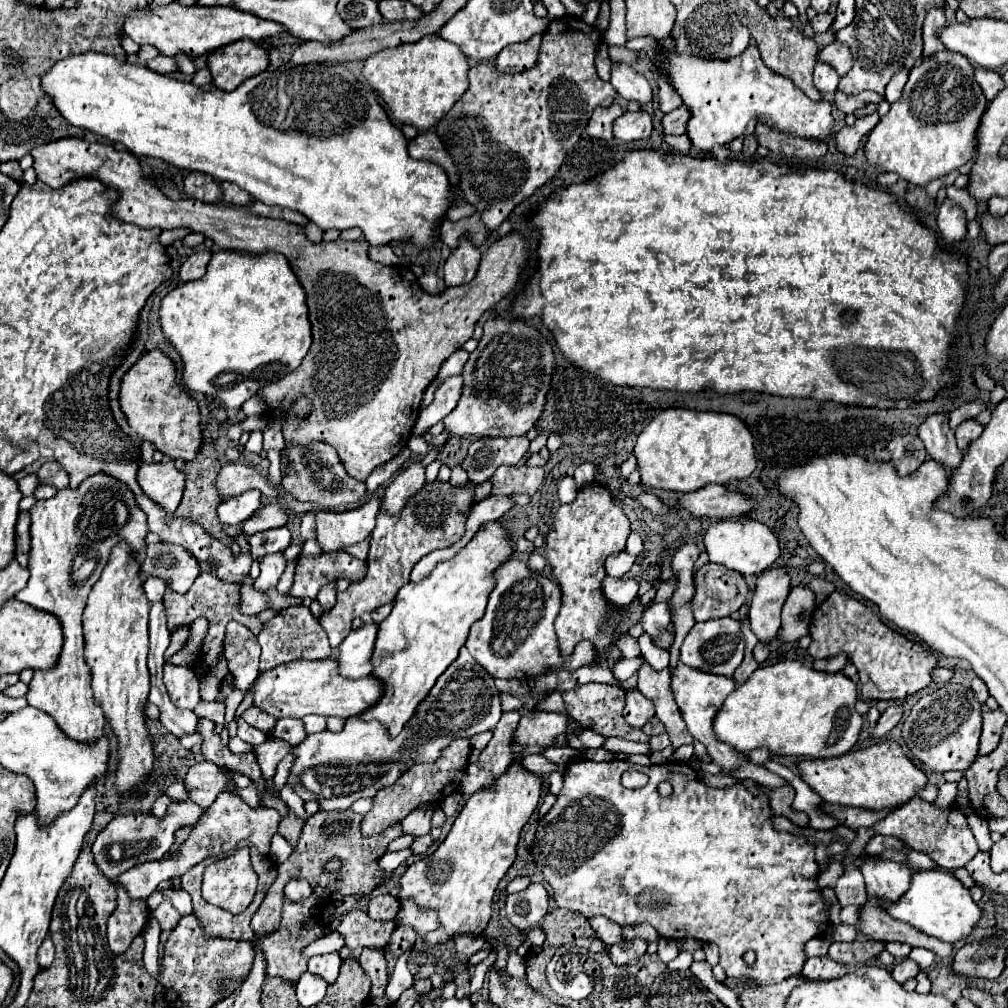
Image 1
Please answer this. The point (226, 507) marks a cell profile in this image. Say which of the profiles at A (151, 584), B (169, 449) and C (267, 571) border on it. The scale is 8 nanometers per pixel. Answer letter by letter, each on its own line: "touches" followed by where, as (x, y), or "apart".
A: apart
B: apart
C: apart

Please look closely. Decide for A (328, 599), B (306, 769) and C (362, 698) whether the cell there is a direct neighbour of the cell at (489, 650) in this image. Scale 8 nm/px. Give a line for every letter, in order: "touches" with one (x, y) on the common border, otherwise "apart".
A: apart
B: touches (477, 662)
C: apart

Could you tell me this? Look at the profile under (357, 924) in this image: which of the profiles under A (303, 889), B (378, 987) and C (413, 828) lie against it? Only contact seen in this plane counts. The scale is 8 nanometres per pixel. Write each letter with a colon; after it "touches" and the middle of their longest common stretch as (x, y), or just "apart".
A: apart
B: touches (374, 947)
C: apart

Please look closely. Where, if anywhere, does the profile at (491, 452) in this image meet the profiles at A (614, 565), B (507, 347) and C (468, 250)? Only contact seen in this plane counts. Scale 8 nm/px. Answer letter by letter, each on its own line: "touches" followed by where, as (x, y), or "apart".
A: apart
B: touches (501, 436)
C: apart

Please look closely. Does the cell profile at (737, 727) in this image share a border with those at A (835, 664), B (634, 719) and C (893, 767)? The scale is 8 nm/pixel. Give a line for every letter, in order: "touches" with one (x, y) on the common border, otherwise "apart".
A: touches (824, 671)
B: apart
C: touches (827, 758)

